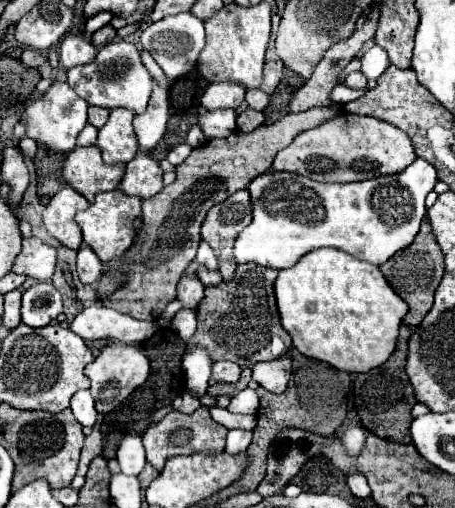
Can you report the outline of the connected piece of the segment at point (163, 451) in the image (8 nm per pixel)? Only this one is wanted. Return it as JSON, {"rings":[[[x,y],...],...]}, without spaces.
{"rings":[[[200,407],[190,415],[180,413],[180,411],[168,411],[162,417],[162,421],[158,421],[156,425],[146,429],[146,433],[142,435],[142,441],[144,441],[148,463],[156,471],[162,471],[166,461],[174,455],[196,455],[196,453],[218,455],[218,453],[222,453],[224,443],[226,443],[226,433],[228,433],[228,429],[218,425],[216,421],[212,421],[206,407]]]}

